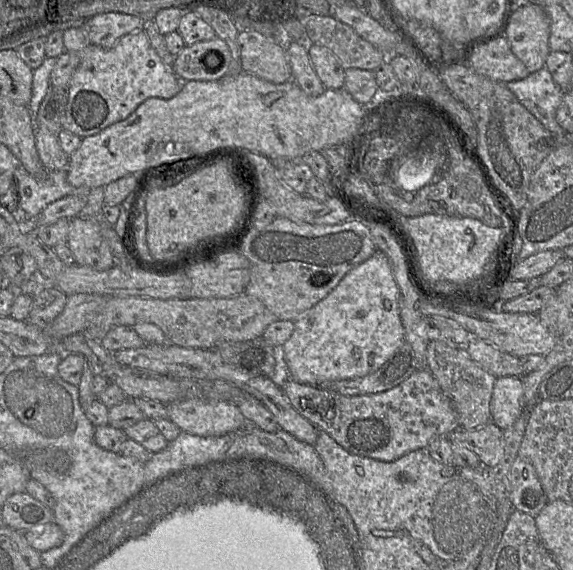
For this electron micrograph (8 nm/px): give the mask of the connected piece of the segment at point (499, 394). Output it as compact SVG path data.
M504 376L496 379L491 398L491 421L505 430L524 412L522 377Z

